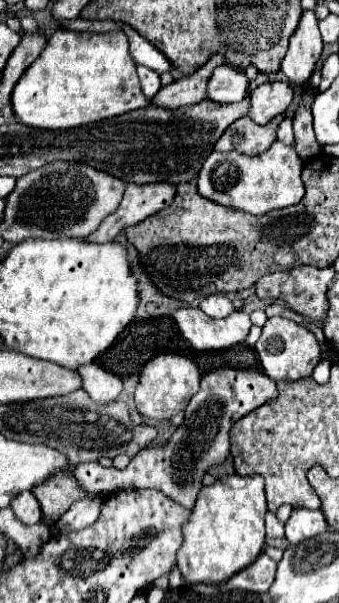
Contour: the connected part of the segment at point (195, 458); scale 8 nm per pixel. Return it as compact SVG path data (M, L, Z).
M231 367L207 371L201 379L199 391L189 399L185 407L185 421L175 429L165 445L145 447L131 459L125 469L105 469L99 463L81 463L75 467L75 479L85 491L91 493L157 489L191 511L203 487L203 477L209 473L211 467L223 465L229 457L231 425L259 405L273 401L273 397L277 397L277 385L269 381L269 377L265 377L261 371Z

